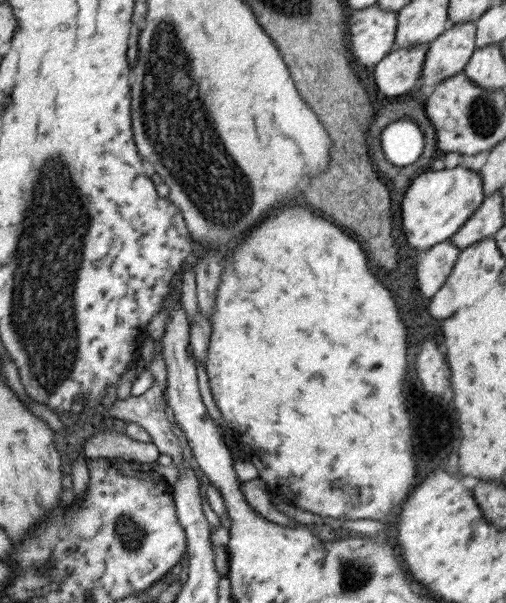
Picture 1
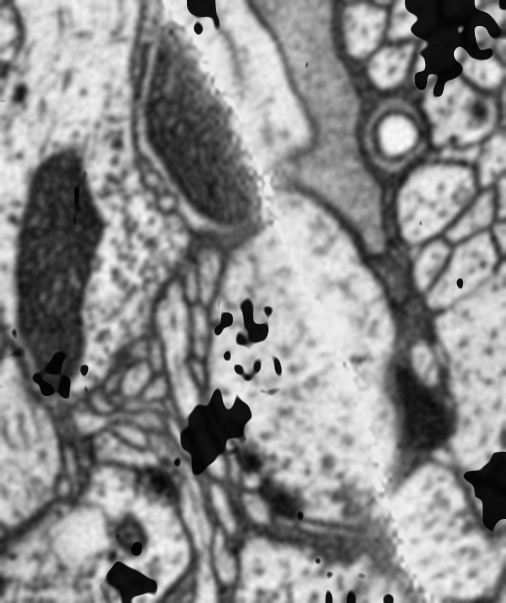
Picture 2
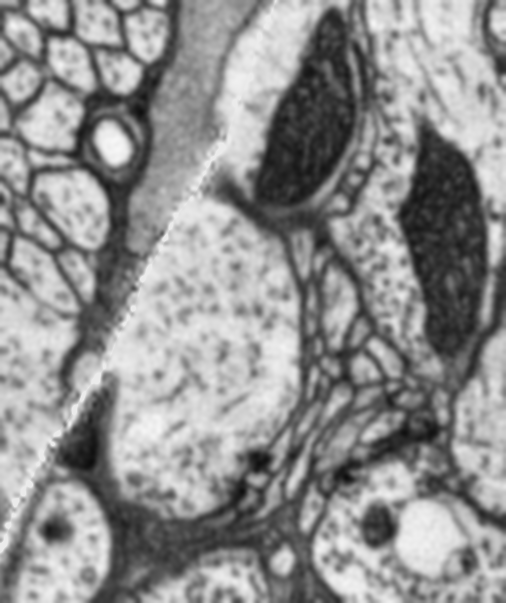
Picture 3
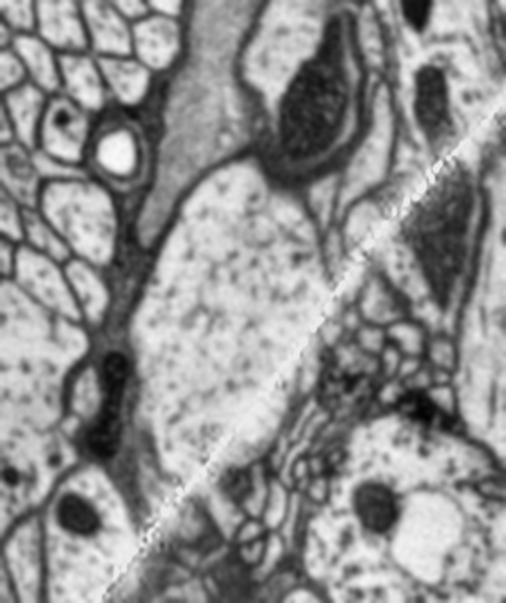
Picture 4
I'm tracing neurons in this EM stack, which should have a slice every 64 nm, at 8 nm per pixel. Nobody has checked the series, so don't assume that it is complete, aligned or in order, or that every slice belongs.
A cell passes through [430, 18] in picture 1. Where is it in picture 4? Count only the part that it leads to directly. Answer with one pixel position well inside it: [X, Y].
[109, 33]

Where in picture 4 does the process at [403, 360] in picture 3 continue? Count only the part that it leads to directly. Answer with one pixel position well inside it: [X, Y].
[410, 337]

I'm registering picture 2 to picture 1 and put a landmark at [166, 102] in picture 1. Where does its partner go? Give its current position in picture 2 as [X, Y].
[171, 112]

